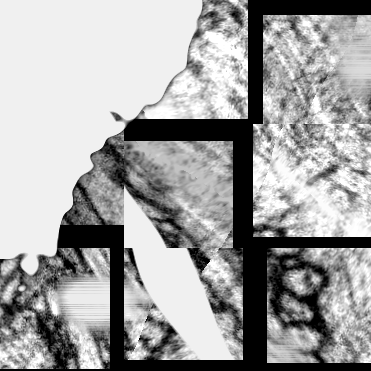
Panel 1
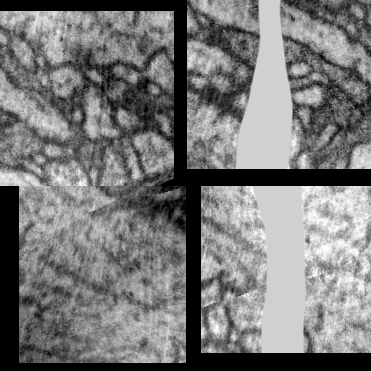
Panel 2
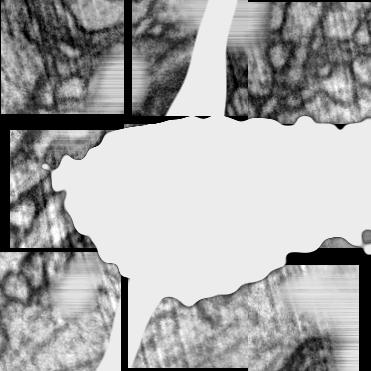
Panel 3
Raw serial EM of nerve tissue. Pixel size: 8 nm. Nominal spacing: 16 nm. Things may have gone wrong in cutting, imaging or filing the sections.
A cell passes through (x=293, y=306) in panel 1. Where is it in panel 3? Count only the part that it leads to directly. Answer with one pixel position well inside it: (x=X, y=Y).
(x=34, y=269)

